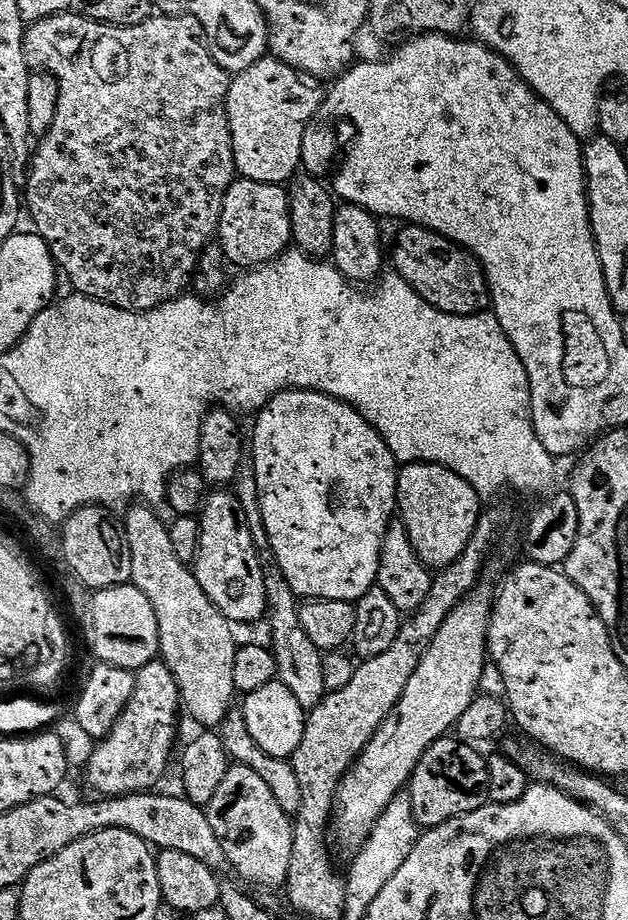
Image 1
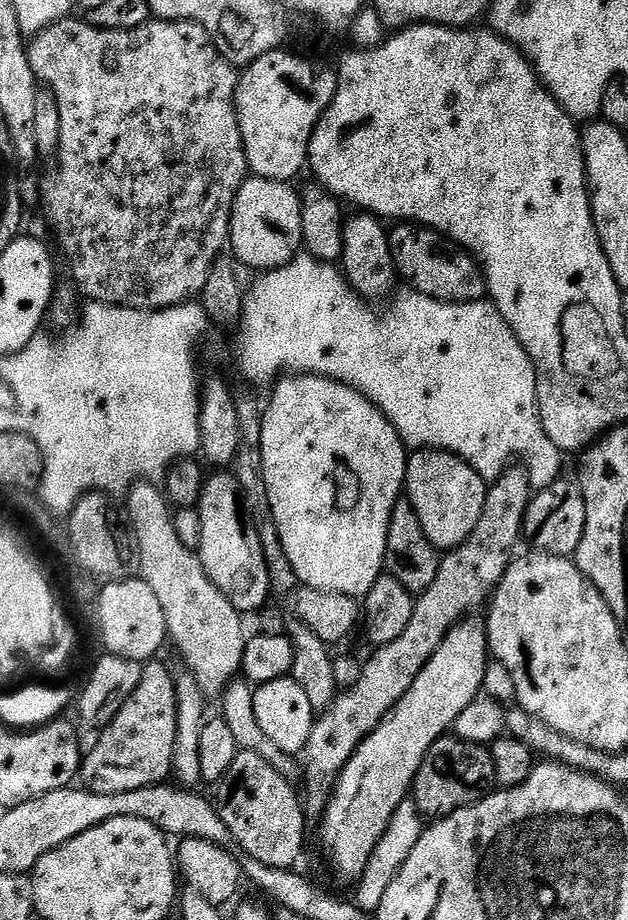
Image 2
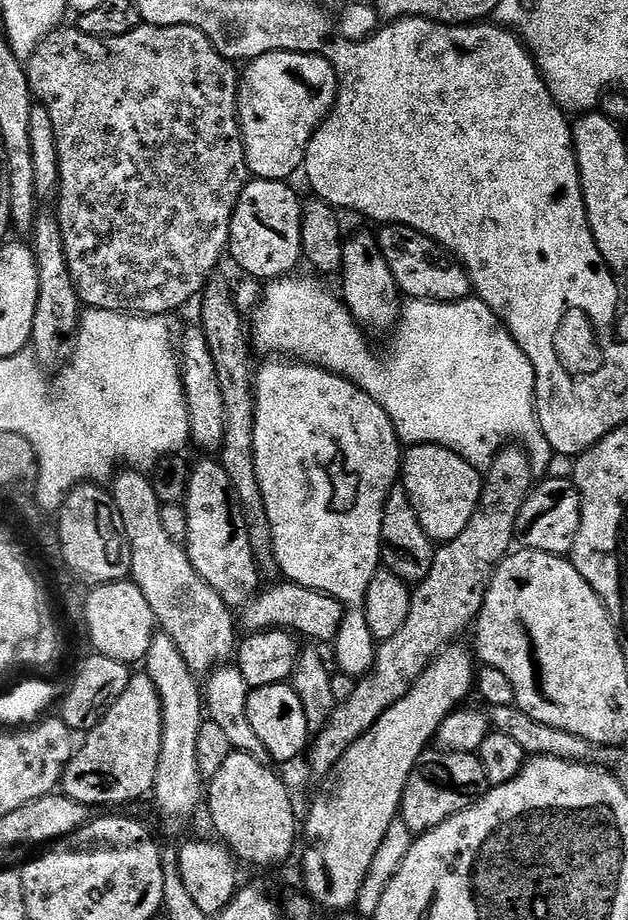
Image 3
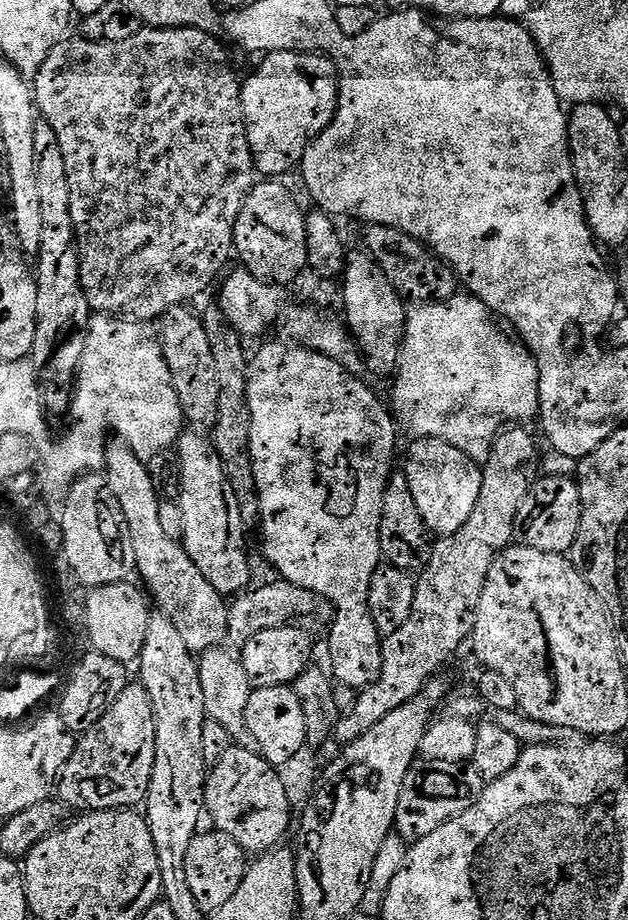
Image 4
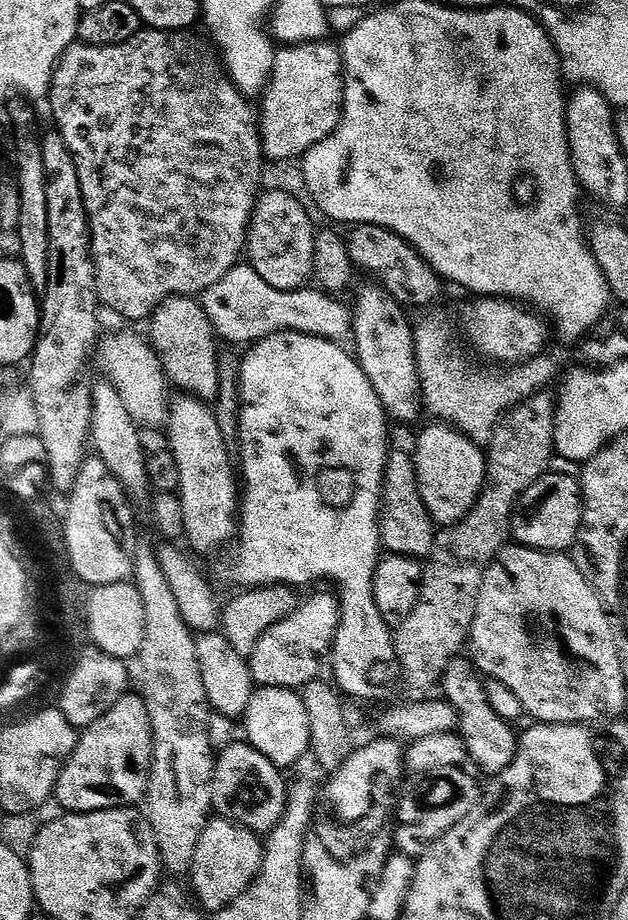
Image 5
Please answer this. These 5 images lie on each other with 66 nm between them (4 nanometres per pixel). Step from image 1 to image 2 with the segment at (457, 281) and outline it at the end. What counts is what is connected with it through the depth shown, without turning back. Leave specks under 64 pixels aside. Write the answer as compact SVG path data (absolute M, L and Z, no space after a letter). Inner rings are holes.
M400 222L388 232L388 246L394 246L392 262L398 274L406 274L418 292L445 304L471 304L485 295L486 285L477 261L469 253L453 246L439 232Z

